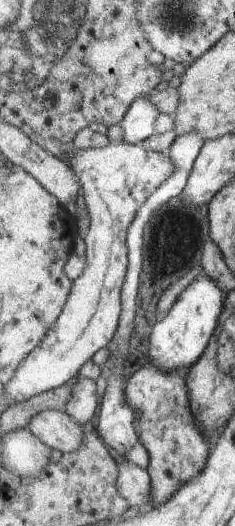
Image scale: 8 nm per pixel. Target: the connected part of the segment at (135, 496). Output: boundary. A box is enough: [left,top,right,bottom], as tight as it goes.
[118,458,152,510]

